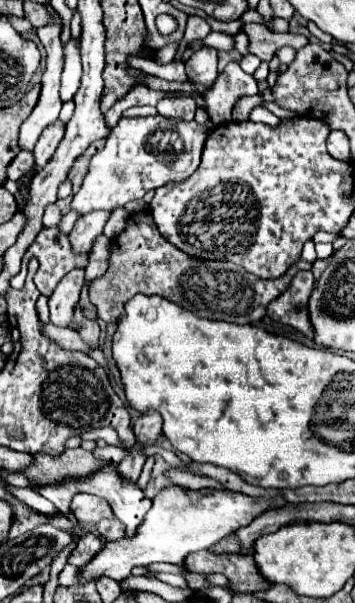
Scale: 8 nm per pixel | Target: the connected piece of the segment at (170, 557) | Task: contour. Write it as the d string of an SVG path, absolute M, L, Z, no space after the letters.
M167 485L153 499L153 507L145 515L143 523L137 527L137 533L127 539L105 543L97 553L97 557L93 557L93 561L79 567L81 577L77 583L83 585L85 581L97 581L99 577L123 581L125 577L131 575L133 567L143 567L151 563L171 563L185 569L185 557L189 553L215 545L229 533L251 523L267 507L283 507L283 505L285 505L283 497L255 499L233 491L211 491L211 489L193 491L179 485Z

